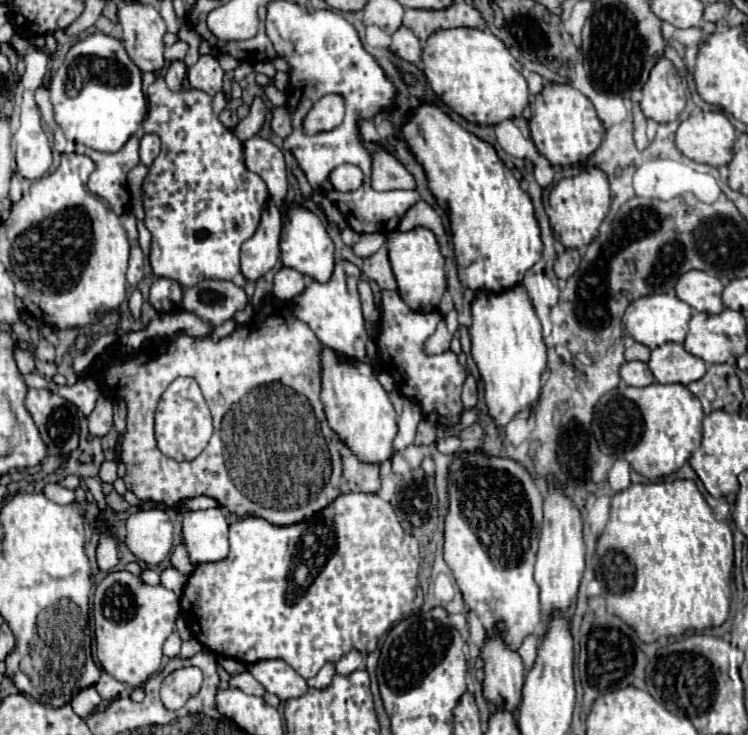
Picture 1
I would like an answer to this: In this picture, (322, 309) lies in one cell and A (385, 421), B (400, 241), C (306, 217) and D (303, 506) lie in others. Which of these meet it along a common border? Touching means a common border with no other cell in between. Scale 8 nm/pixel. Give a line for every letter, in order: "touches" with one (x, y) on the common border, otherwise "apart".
A: touches (345, 357)
B: apart
C: touches (329, 279)
D: touches (305, 324)

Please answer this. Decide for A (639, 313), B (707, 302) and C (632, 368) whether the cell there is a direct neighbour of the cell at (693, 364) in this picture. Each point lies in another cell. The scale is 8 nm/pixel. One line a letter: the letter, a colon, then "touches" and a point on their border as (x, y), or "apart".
A: touches (667, 341)
B: apart
C: touches (651, 371)

